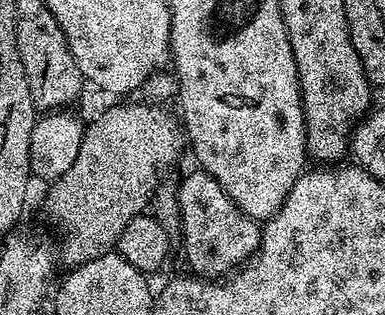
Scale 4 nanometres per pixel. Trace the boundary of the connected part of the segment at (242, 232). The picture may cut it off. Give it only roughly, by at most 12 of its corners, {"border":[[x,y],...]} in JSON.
{"border":[[194,170],[176,187],[192,275],[257,253],[262,225]]}

